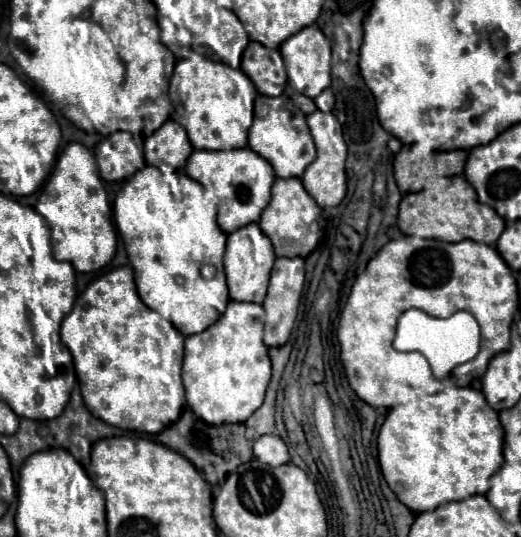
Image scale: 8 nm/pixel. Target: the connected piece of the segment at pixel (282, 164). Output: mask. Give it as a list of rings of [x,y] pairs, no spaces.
[[[285,94],[277,98],[257,96],[255,118],[249,128],[249,148],[253,148],[253,152],[257,152],[259,156],[265,156],[265,160],[273,164],[273,170],[279,178],[289,178],[289,176],[299,178],[315,156],[315,144],[309,126],[305,122],[305,114]]]

